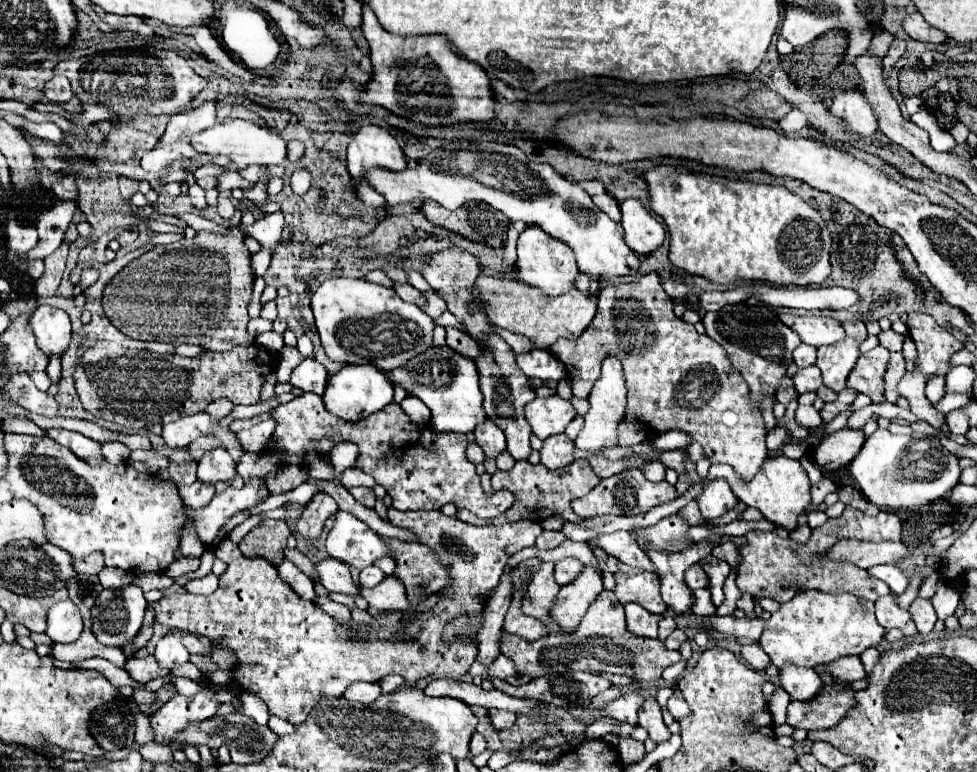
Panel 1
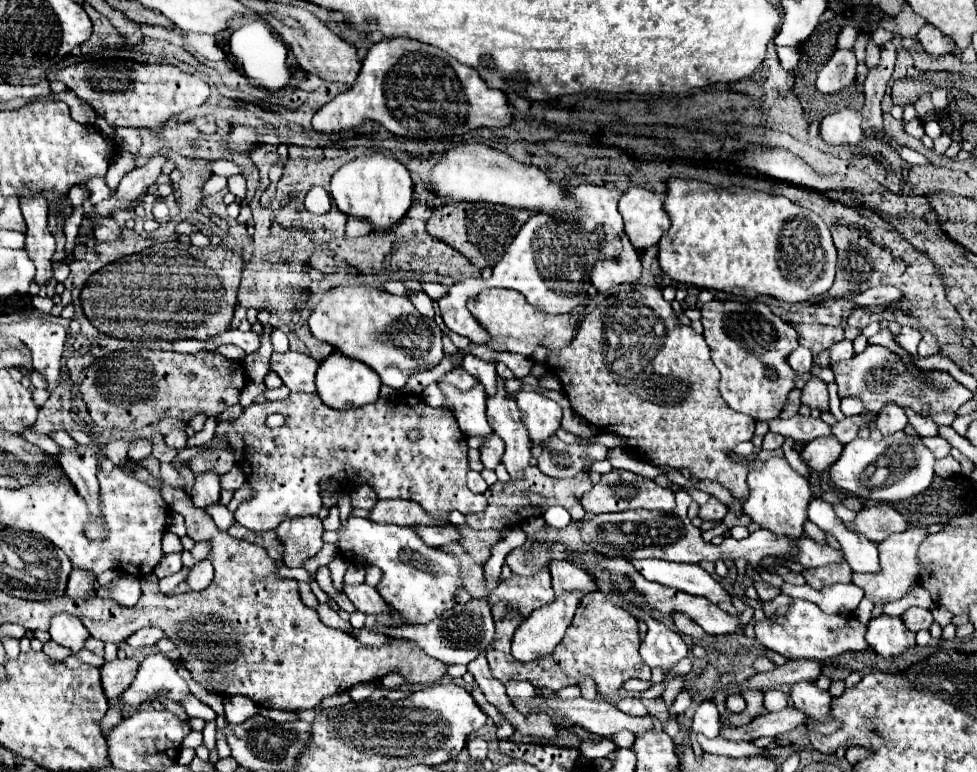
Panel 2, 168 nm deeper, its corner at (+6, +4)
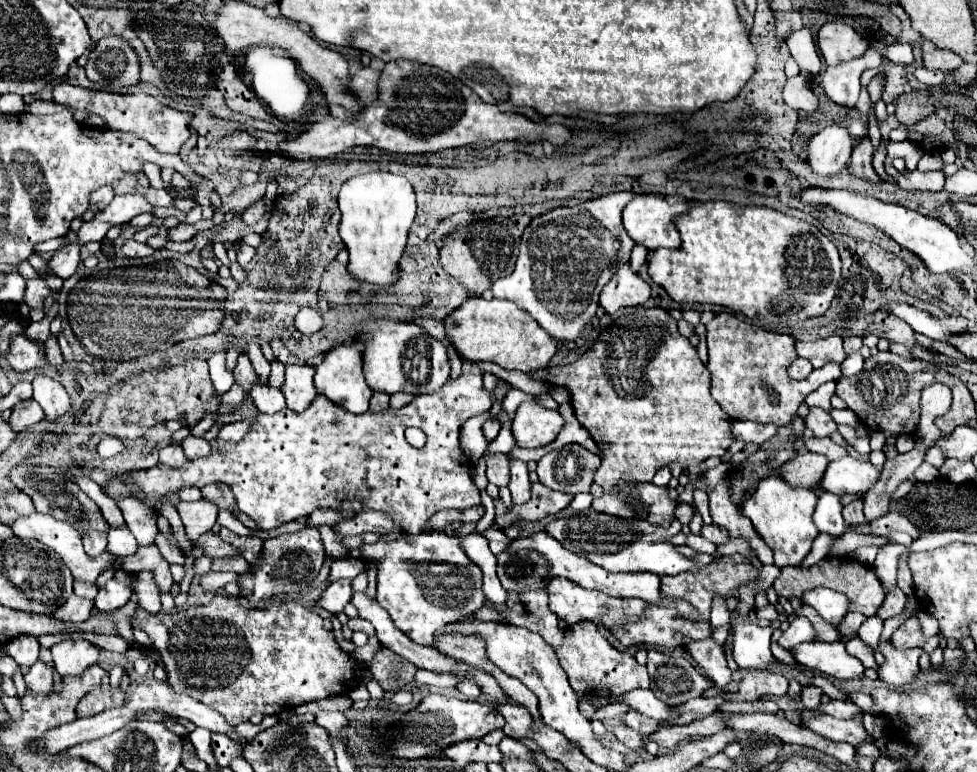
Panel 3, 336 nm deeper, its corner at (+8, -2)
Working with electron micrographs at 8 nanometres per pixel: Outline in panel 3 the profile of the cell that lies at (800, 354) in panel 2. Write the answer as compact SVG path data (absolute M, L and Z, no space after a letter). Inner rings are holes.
M796 358L790 368L788 368L788 376L792 380L804 380L808 374L812 372L812 364L806 358Z

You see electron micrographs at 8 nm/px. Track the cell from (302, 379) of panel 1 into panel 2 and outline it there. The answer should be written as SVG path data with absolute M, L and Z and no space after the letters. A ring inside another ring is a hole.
M274 352L270 358L270 372L276 372L290 392L316 392L314 374L318 366L320 364L312 356L298 352Z

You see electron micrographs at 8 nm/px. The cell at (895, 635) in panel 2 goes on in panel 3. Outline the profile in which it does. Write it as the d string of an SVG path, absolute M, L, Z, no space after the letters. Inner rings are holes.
M880 642L880 650L886 658L886 662L878 670L884 682L888 682L894 688L902 688L904 684L910 684L916 678L922 648L896 650L890 642Z

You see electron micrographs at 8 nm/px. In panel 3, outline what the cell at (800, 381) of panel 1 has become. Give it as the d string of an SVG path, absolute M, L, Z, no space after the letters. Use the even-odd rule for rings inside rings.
M810 408L810 414L806 418L806 428L812 430L814 438L826 438L832 432L836 432L836 422L830 418L830 414L822 408Z

